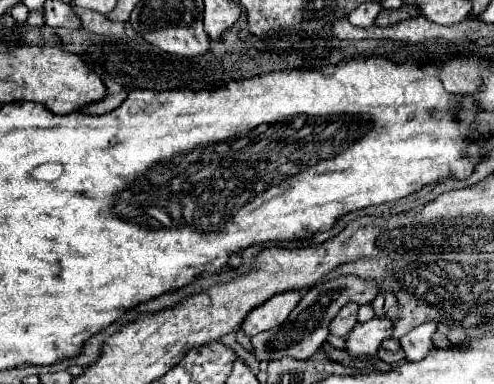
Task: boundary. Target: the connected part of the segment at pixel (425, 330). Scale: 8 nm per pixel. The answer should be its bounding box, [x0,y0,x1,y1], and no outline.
[398,322,436,360]

